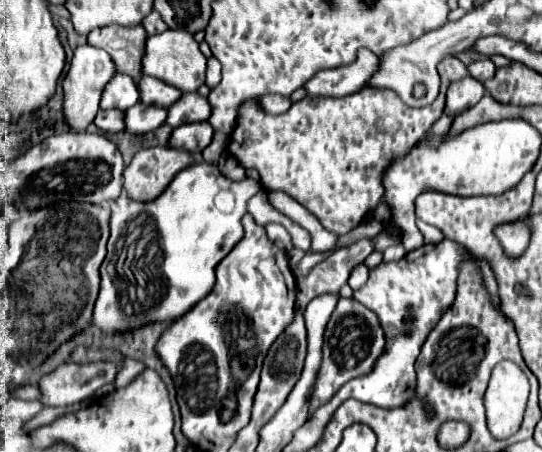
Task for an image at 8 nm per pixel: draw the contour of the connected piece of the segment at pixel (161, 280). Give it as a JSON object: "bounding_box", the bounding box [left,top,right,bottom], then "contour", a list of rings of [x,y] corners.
{"bounding_box":[93,162,261,336],"contour":[[[195,162],[181,170],[165,192],[151,202],[135,202],[123,192],[111,202],[111,238],[107,256],[101,264],[101,292],[95,302],[93,324],[107,336],[123,334],[153,322],[175,322],[189,312],[215,284],[215,266],[243,236],[241,218],[247,212],[247,202],[261,190],[261,184],[245,178],[233,182],[225,178],[215,164]]]}

